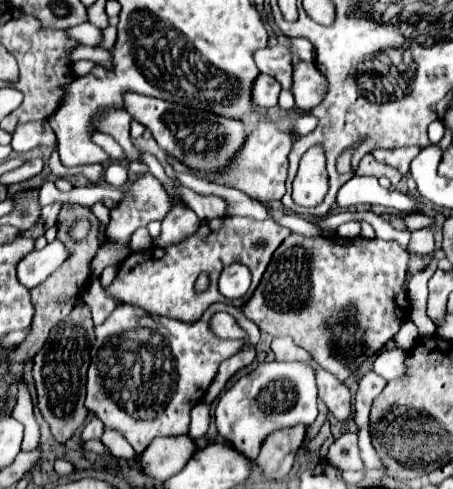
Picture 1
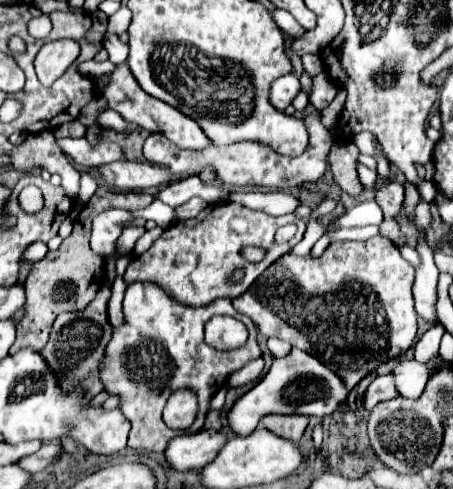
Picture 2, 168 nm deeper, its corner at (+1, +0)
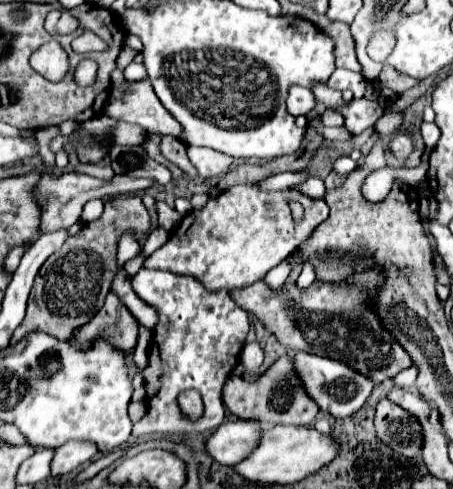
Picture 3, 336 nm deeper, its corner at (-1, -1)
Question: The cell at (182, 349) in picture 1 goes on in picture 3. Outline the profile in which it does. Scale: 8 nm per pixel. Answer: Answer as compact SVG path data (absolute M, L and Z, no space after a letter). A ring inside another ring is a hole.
M144 267L132 277L132 287L142 301L156 307L160 313L160 321L154 329L154 349L148 355L150 361L144 369L138 369L144 373L150 411L144 419L134 423L134 439L150 433L186 435L216 429L224 421L222 385L232 373L232 367L236 367L250 329L248 313L230 299L226 289L208 291L190 275L174 275ZM186 389L196 389L204 401L204 413L196 421L186 419L176 401Z

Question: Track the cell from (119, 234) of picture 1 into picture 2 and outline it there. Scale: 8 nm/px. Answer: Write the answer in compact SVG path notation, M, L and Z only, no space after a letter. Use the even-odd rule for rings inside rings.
M192 197L188 202L174 209L179 221L196 217L208 204L200 197Z

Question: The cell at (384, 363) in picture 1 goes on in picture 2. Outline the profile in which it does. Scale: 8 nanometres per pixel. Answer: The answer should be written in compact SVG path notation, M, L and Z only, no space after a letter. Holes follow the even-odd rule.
M398 356L396 360L398 366L392 370L396 388L402 396L416 400L428 382L428 368L426 364L420 364L408 356Z

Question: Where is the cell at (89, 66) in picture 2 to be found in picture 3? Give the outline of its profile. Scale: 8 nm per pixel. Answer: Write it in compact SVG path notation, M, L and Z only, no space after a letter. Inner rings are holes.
M134 61L126 67L123 74L127 81L139 81L147 77L147 72L143 64Z

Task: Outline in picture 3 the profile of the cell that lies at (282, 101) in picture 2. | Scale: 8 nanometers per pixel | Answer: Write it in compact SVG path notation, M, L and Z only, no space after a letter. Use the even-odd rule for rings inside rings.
M294 85L288 93L288 111L298 117L298 115L308 115L314 109L314 93L310 89Z

